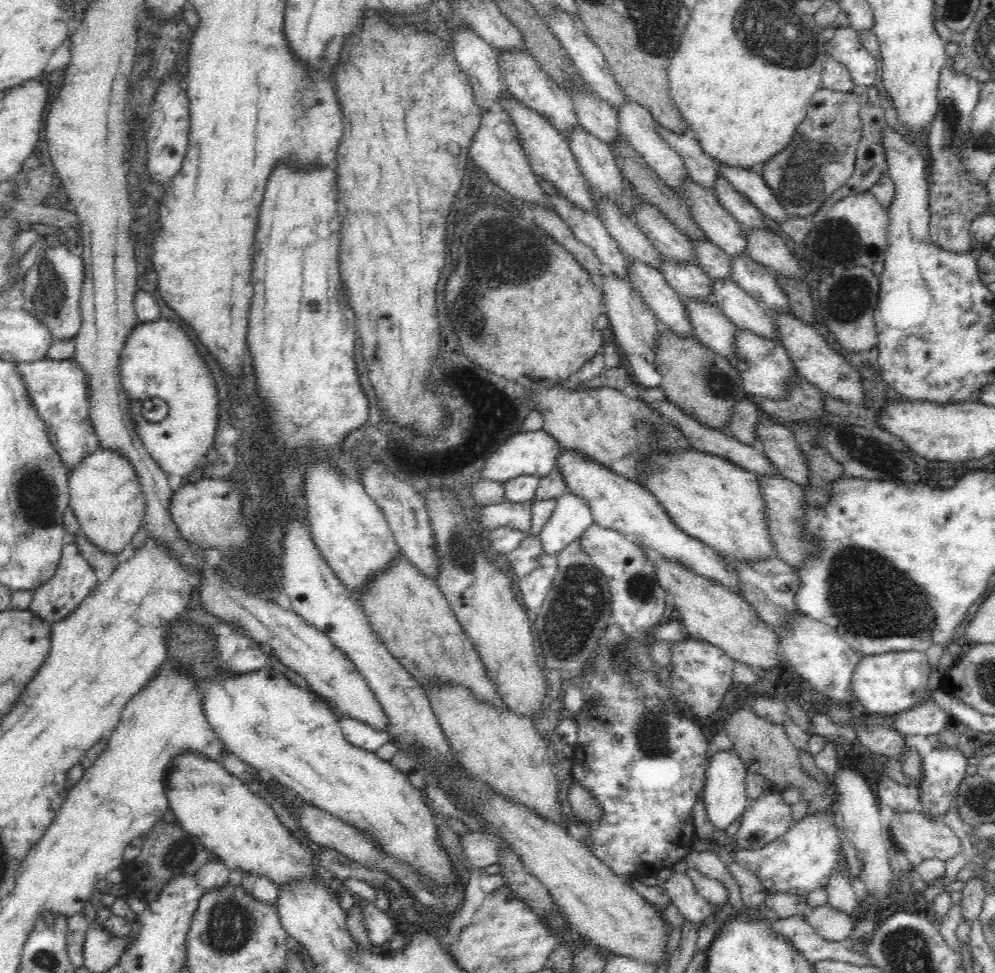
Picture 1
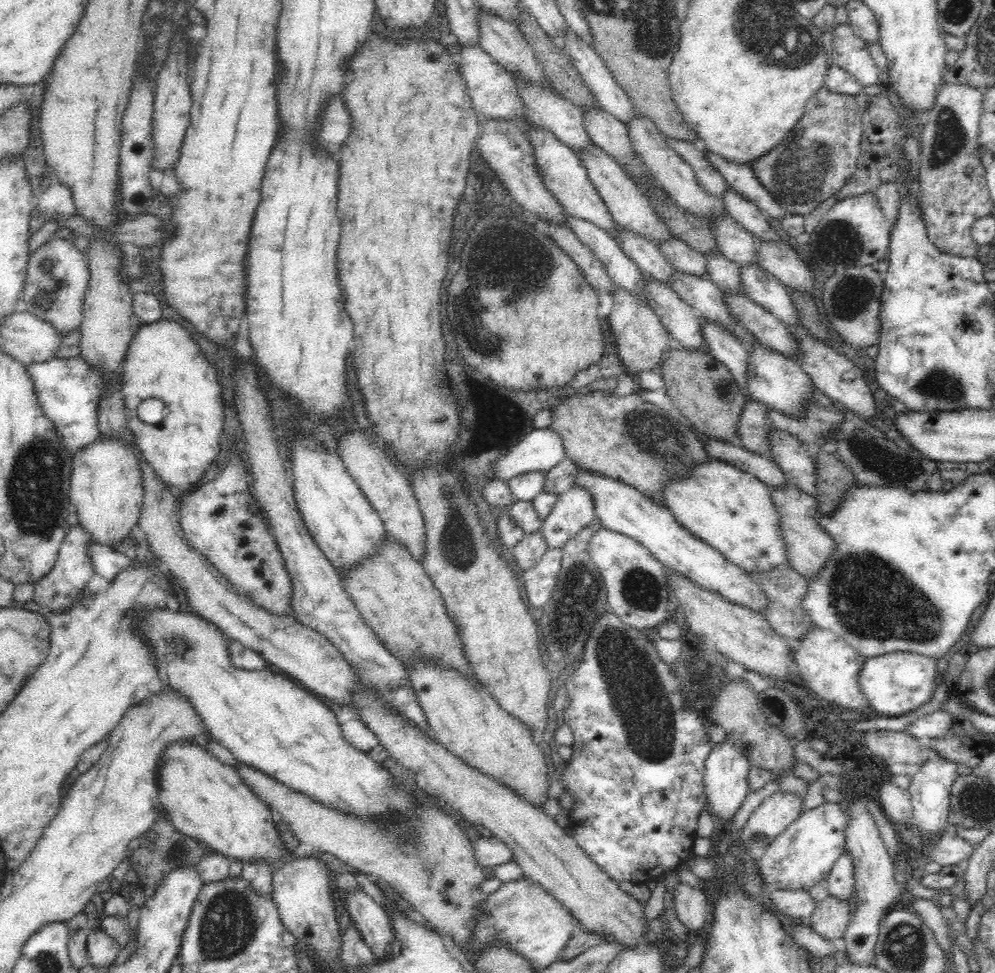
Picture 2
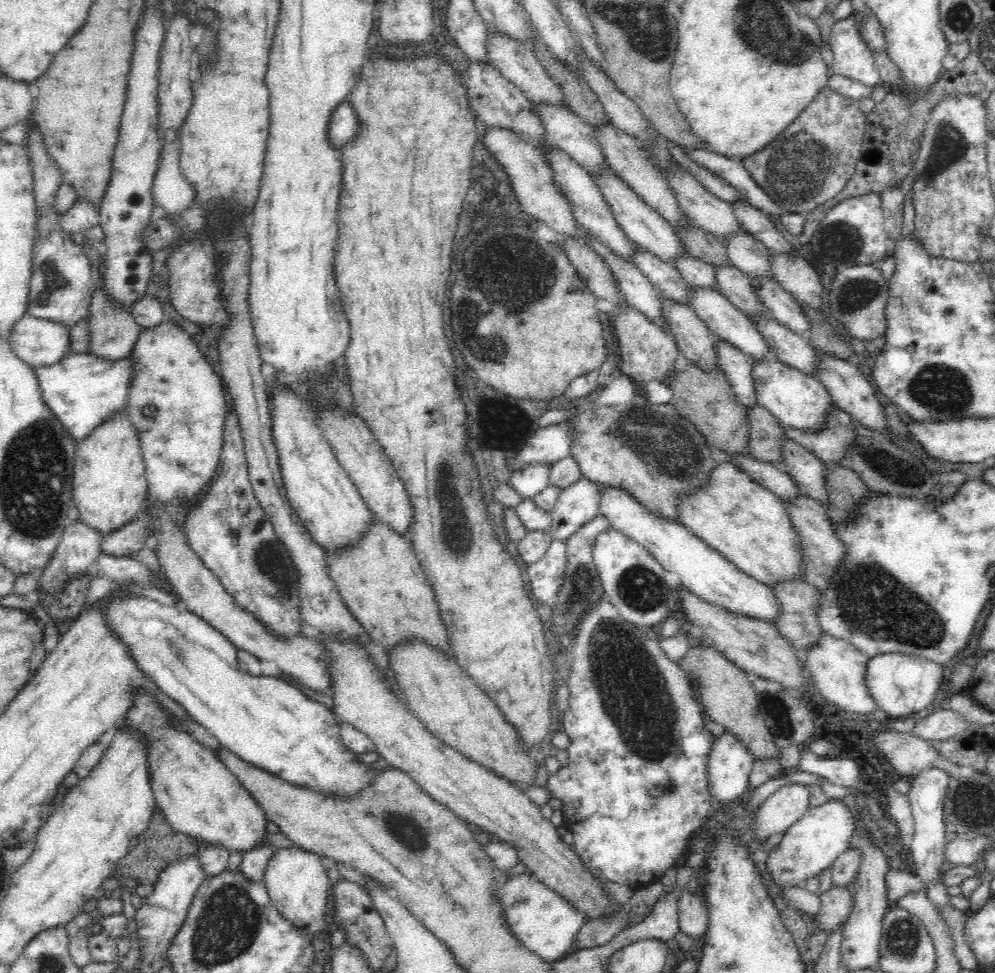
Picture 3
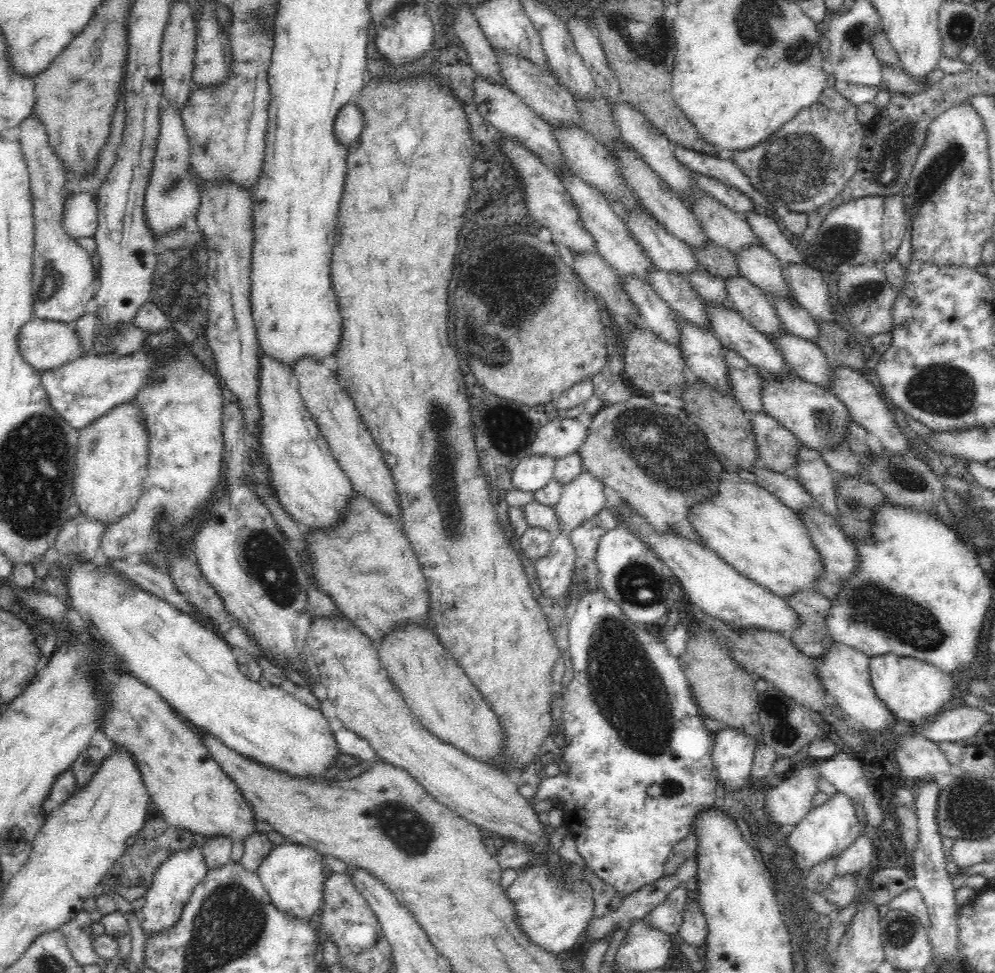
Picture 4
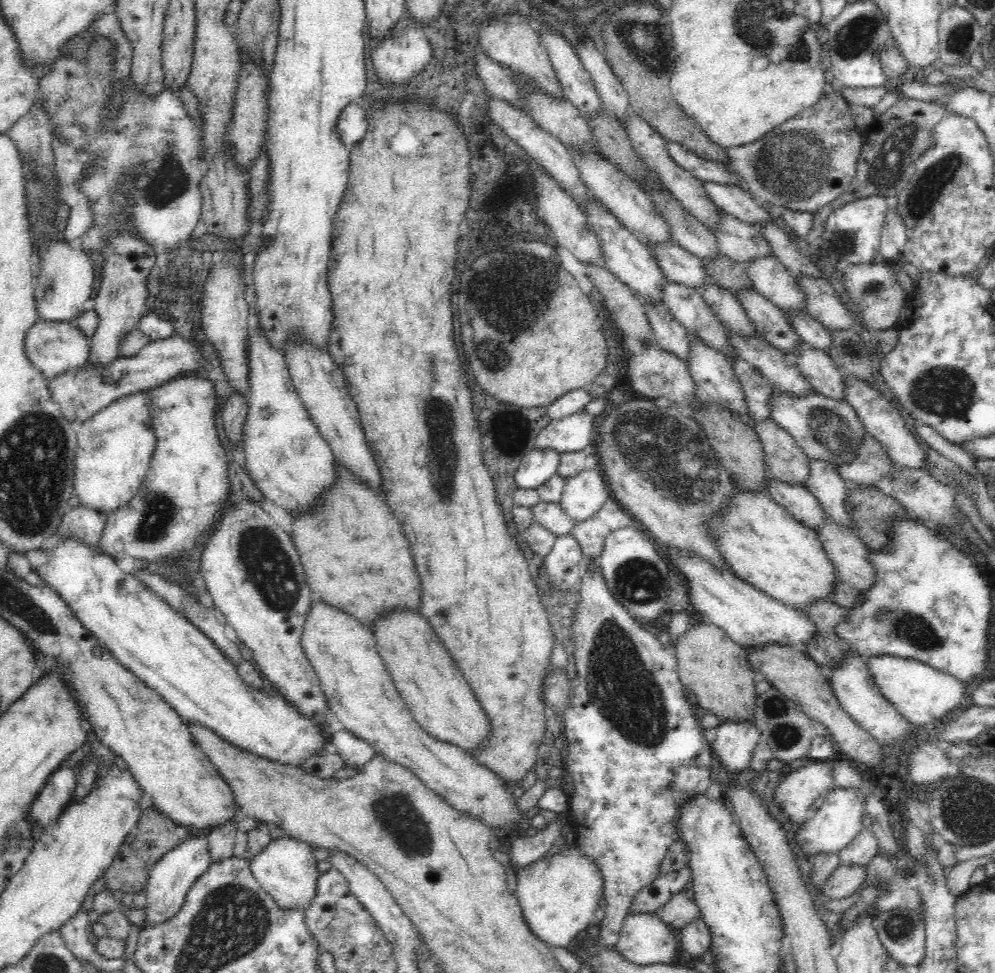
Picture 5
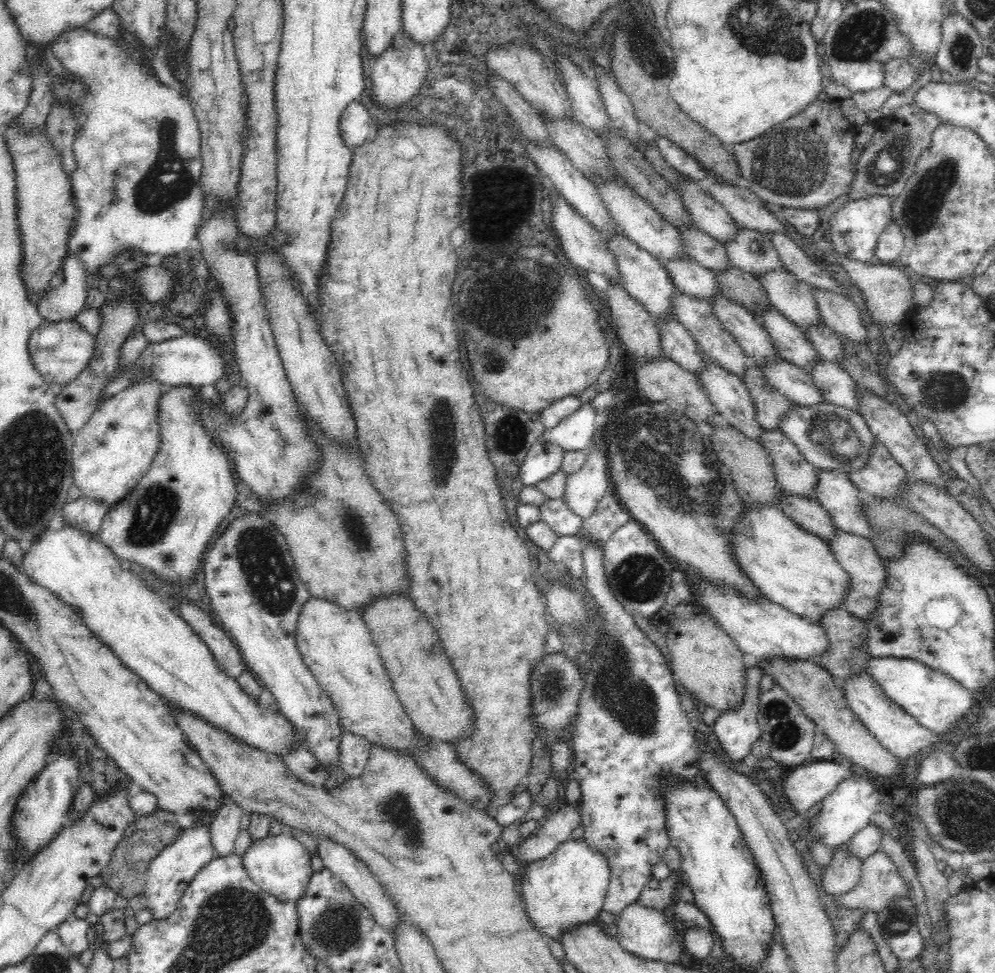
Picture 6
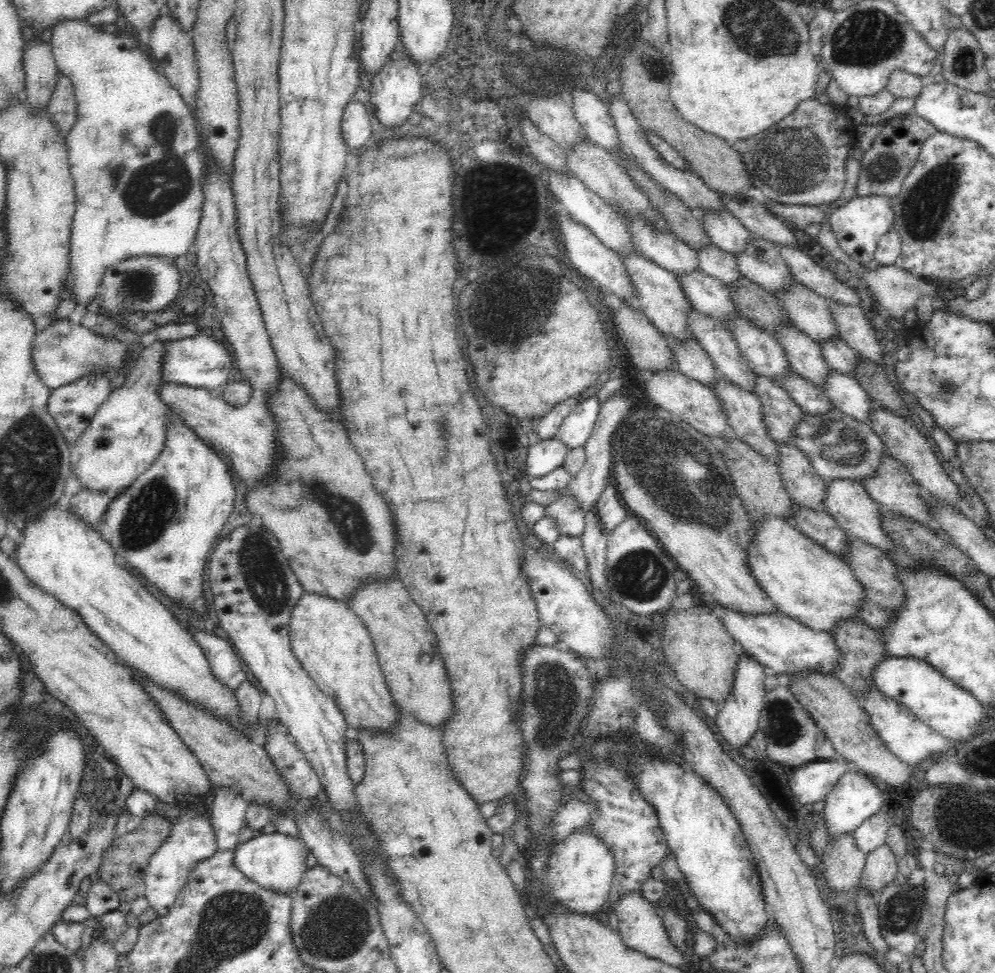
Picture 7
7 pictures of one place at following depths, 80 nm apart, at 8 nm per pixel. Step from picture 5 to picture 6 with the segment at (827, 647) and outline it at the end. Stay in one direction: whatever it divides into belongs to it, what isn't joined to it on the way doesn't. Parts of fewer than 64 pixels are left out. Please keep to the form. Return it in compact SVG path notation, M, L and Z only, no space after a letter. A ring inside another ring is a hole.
M842 608L824 613L820 625L828 635L830 647L830 650L822 656L822 660L819 662L820 666L826 667L825 670L839 682L850 678L852 675L867 672L868 662L874 657L868 653L867 644L869 642L865 638L866 621L855 617L851 612Z

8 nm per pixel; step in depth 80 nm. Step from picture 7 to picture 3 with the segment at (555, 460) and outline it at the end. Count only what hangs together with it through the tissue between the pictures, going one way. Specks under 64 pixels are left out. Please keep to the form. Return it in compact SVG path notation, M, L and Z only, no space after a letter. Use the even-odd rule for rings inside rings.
M534 462L521 465L511 474L510 485L526 499L534 498L536 492L549 484L550 464Z

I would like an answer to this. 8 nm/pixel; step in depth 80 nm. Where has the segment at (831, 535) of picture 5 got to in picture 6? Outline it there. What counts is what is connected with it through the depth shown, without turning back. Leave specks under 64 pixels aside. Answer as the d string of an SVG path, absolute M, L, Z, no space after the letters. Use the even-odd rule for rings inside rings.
M840 530L832 544L829 544L830 551L838 560L838 563L848 573L850 583L852 583L852 590L846 596L846 604L843 606L848 612L851 612L855 617L861 618L868 622L874 615L877 609L878 602L880 602L880 594L882 588L888 582L888 569L886 569L886 562L878 555L876 547L867 538L848 534Z

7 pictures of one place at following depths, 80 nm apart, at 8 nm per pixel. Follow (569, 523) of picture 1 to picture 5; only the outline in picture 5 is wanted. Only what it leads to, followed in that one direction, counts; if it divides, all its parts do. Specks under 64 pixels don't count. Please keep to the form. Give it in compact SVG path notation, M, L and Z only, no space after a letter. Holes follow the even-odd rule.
M582 470L566 479L560 503L568 517L582 523L600 510L609 495L603 472Z

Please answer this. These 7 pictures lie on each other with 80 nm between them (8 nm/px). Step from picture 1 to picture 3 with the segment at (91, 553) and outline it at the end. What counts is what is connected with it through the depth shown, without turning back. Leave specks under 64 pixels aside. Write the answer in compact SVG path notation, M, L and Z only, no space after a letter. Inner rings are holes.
M102 553L98 558L97 575L98 578L92 582L92 588L96 590L88 590L88 596L84 596L86 600L102 599L120 586L132 586L146 594L148 599L158 600L160 594L179 596L166 576L150 571L140 560L133 560L130 556L107 556Z

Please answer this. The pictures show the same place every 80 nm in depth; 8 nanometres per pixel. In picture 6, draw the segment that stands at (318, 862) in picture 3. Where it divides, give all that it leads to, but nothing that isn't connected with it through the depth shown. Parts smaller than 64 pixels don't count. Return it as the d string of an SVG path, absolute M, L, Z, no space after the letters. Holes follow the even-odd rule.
M287 832L252 840L240 857L242 857L242 866L252 882L262 890L273 894L278 900L286 902L296 902L302 896L302 890L306 888L306 882L310 880L310 874L313 873L310 853Z

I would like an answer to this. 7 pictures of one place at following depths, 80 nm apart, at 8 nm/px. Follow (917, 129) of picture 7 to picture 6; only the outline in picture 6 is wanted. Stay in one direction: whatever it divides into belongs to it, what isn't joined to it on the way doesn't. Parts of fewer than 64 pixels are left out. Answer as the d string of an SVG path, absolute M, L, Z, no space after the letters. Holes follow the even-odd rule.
M914 103L912 106L898 108L894 114L872 122L875 131L857 160L856 178L851 183L851 200L872 195L897 197L914 173L922 150L930 146L932 134L941 123L938 120L934 114L921 110Z

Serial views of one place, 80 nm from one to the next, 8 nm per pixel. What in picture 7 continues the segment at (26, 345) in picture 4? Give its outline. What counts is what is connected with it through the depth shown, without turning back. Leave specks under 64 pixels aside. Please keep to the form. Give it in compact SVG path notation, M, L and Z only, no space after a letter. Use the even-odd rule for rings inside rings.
M66 319L56 320L36 334L31 357L40 381L50 390L94 373L102 373L110 378L120 371L124 378L128 378L137 361L137 356L129 352L123 341L96 334L81 323L73 324Z

